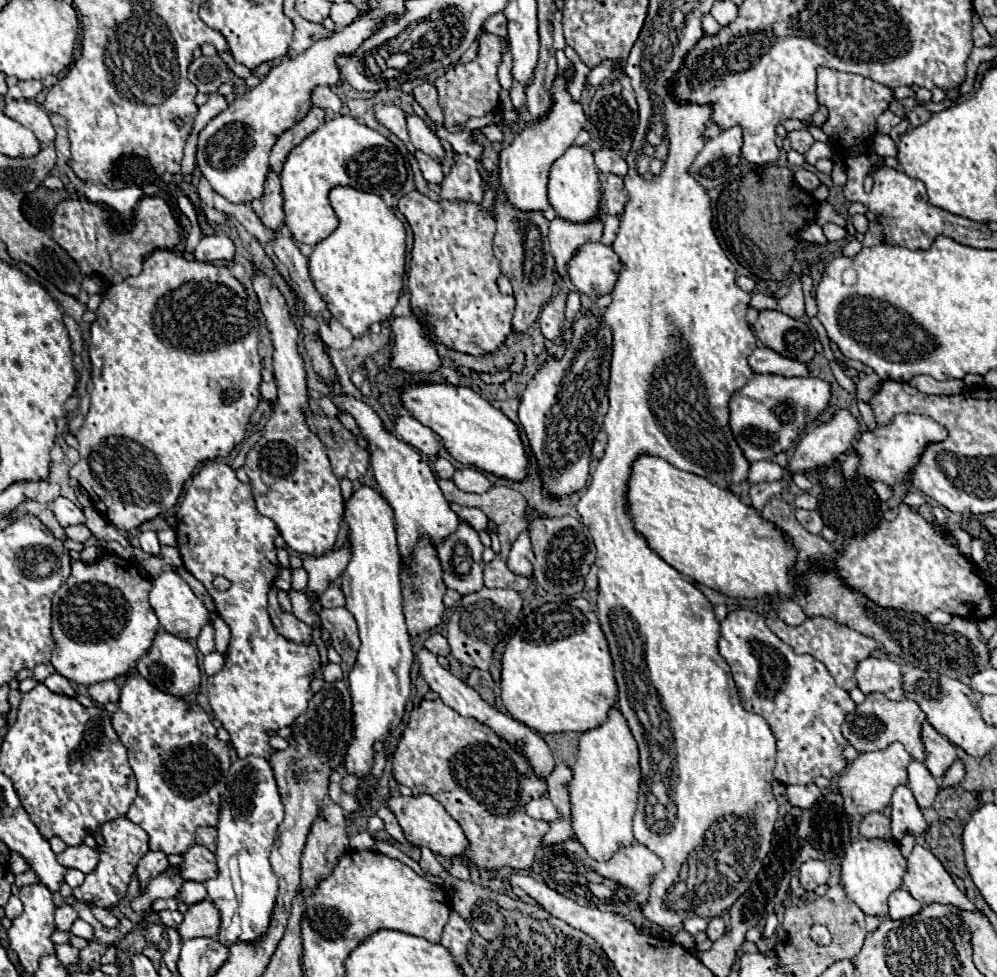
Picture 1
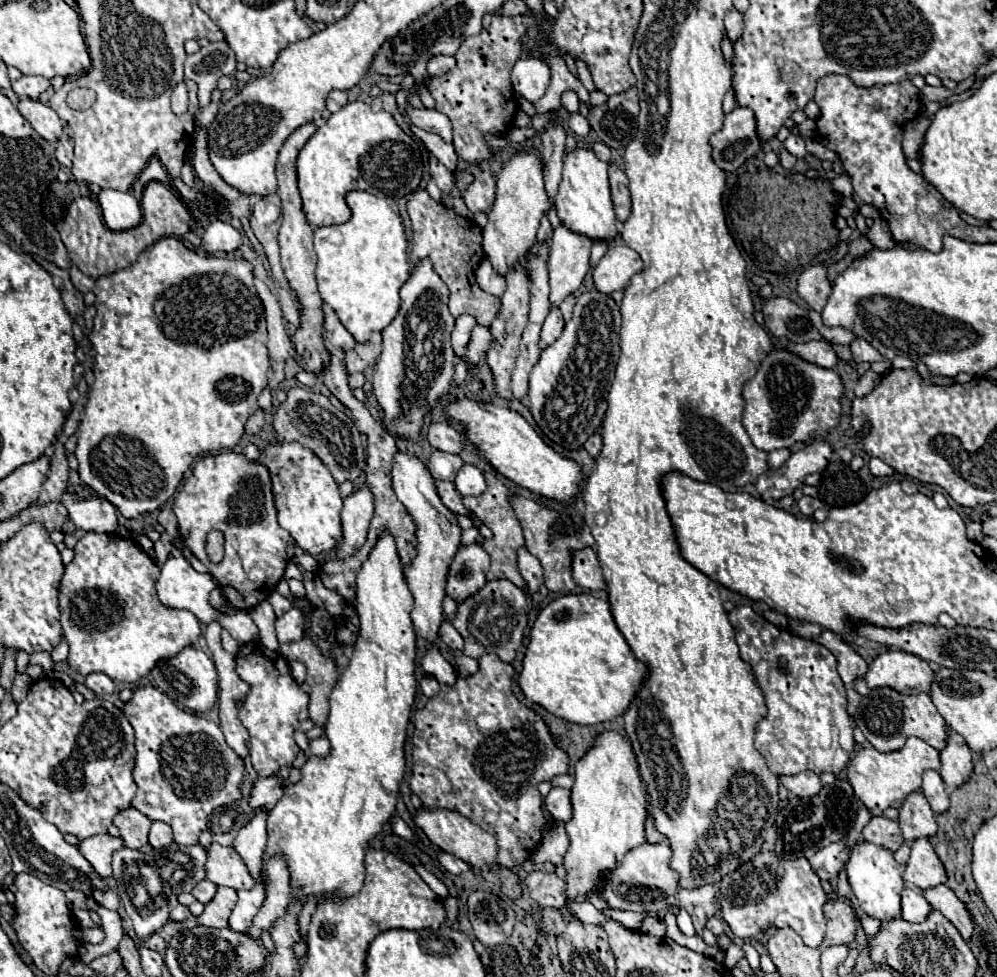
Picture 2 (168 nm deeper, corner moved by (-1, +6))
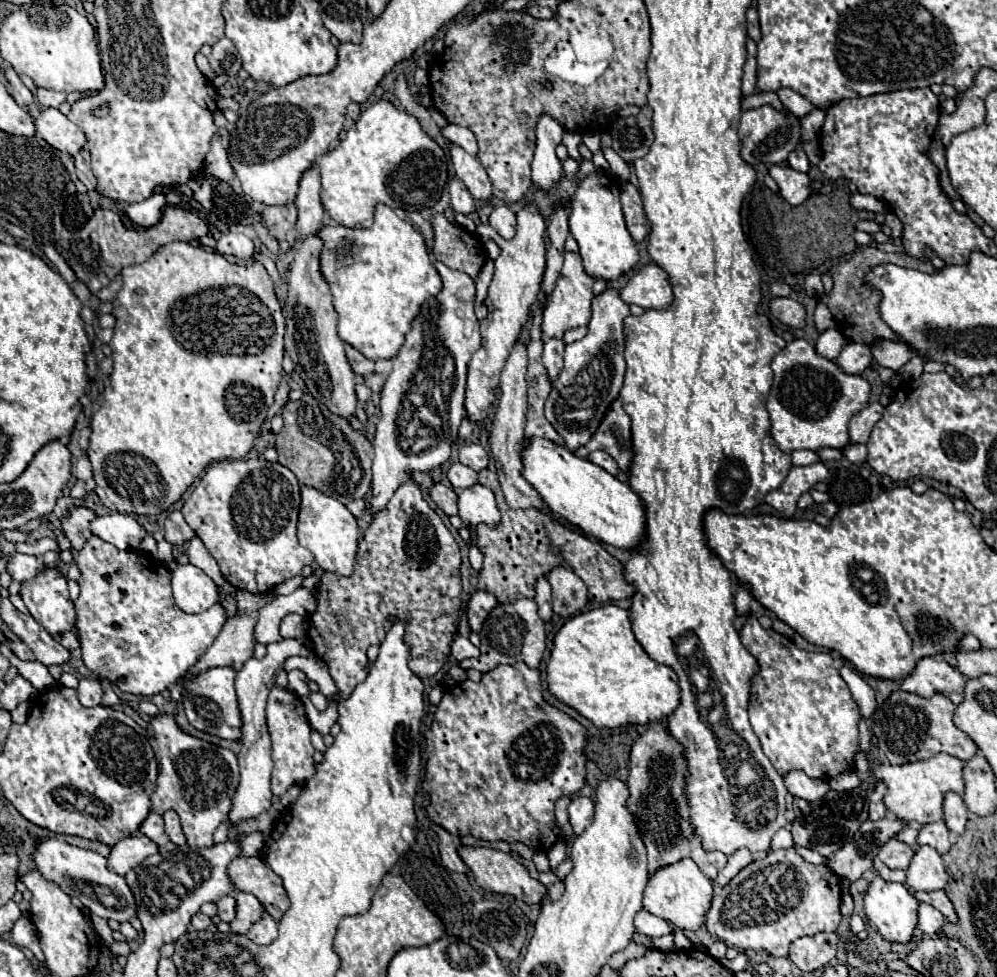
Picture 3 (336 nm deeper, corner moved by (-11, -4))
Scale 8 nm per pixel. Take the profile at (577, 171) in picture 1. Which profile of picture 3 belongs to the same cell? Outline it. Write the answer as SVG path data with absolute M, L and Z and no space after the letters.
M595 173L583 179L571 201L569 231L573 233L579 245L579 255L583 259L585 273L595 279L615 281L623 273L629 273L639 261L637 245L625 227L625 219L619 203L619 185L607 175Z

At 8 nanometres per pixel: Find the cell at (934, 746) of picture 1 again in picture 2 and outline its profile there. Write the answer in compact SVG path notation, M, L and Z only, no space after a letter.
M947 729L947 745L939 753L941 779L951 787L965 783L973 771L971 757L973 757L973 753L967 747L965 739L959 733L955 733L953 729Z

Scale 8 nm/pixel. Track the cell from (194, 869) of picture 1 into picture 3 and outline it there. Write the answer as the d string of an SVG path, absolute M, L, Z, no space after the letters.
M239 857L229 867L231 881L239 891L253 893L269 911L269 915L279 921L289 907L289 897L283 887L281 877L259 857Z

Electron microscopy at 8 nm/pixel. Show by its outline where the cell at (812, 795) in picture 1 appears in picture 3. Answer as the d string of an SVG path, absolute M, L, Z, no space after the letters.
M789 771L785 777L785 787L787 791L793 795L793 797L801 797L805 801L815 801L815 799L821 799L827 791L829 791L829 785L823 781L823 779L811 779L807 777L803 771Z

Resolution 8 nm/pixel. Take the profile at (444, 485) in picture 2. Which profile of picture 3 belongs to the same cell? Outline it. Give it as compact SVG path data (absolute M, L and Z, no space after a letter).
M433 483L429 489L429 495L445 515L457 515L457 495L451 487L443 483Z

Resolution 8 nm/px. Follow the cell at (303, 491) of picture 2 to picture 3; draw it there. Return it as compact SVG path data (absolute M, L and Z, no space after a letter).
M301 487L297 535L299 535L299 543L315 555L315 561L323 571L343 575L343 577L349 577L353 573L359 527L357 527L357 519L343 503L339 503L329 495L323 495L321 491L315 491L313 487Z

